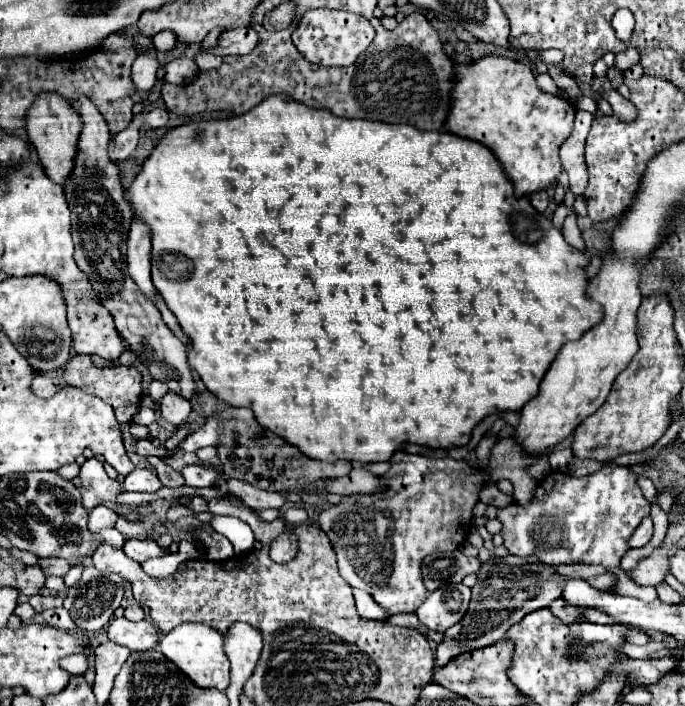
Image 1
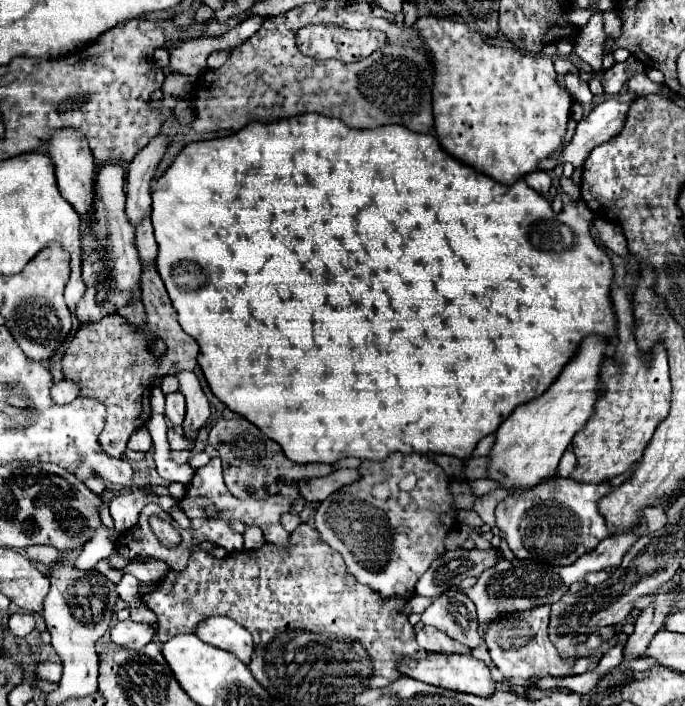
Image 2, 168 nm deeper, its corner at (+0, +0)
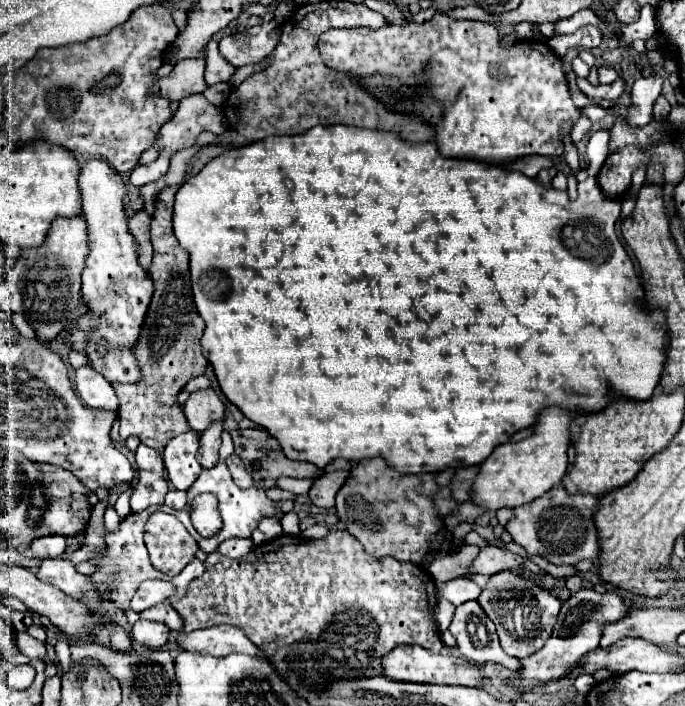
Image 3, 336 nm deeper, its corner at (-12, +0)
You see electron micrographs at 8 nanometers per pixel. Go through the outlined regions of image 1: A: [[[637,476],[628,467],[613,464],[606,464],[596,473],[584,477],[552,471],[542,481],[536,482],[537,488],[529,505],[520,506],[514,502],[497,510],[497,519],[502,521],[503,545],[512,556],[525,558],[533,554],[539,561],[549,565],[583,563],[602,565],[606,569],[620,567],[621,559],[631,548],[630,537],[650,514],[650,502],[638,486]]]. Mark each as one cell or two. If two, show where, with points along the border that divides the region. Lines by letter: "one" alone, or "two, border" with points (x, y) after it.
A: one

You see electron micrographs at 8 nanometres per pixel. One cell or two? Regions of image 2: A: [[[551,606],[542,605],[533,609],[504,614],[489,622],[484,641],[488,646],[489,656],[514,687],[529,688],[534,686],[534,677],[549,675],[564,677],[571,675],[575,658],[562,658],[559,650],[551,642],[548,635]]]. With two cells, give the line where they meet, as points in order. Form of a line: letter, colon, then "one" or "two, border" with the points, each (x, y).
A: one

